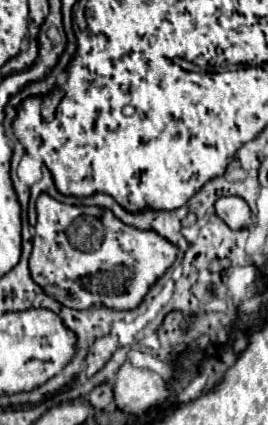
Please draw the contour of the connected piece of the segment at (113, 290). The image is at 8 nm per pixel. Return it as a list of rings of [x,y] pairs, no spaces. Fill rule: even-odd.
[[[44,194],[36,202],[36,214],[38,218],[30,254],[30,276],[48,296],[68,308],[88,310],[96,304],[102,304],[110,310],[138,308],[156,280],[162,278],[164,272],[172,266],[178,252],[178,246],[164,240],[160,234],[126,226],[112,212],[102,208],[86,208],[86,214],[94,214],[104,224],[104,242],[94,252],[80,252],[68,242],[66,228],[80,214],[84,214],[82,208],[66,206]]]

